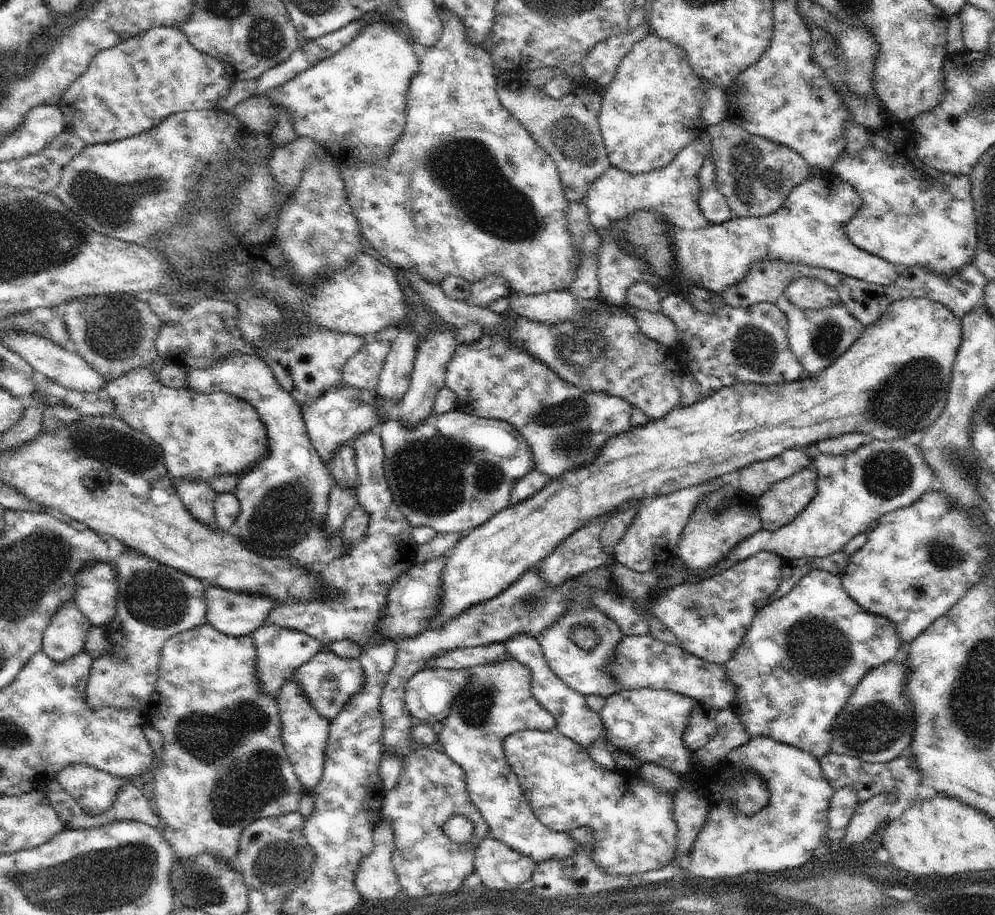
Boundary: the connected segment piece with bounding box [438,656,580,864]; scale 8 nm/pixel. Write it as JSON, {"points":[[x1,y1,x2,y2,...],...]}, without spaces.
{"points":[[511,658,491,666,477,666,468,669,473,675,467,687,452,705,448,718,443,722,444,729,438,740,452,762,462,767,467,776,467,789,470,800,477,806,480,814,488,823,488,837,500,839,504,844,517,850,520,854,532,857,538,864,546,861,561,861,574,857,580,850,577,842,569,833,549,829,536,818,528,799,525,798,520,781,513,773,505,757,504,741,518,731,539,730,554,731,557,728,554,717,534,698,531,688,531,670,516,659]]}

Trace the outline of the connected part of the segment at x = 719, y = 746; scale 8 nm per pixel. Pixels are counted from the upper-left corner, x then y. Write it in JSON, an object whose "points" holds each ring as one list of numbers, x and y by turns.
{"points":[[722,709,715,718,717,733,701,749,693,752,696,762,703,769,711,769,733,748,747,743,751,736,746,725,740,720,736,709]]}

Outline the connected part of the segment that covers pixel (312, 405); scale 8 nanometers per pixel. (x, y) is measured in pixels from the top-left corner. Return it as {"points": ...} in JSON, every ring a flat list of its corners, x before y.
{"points":[[348,385,331,386,309,403,304,403,301,413,310,442,327,465,335,450,342,443,349,443,360,433,376,430,385,414,377,399,377,390,359,389]]}

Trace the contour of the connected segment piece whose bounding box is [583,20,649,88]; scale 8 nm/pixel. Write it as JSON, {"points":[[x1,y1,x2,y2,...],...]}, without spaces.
{"points":[[644,20,632,36,626,37,624,32,620,36,607,38,594,45,583,60,585,76,589,80,595,81,600,88,609,85,617,73,620,61,629,53,635,42,648,33]]}

